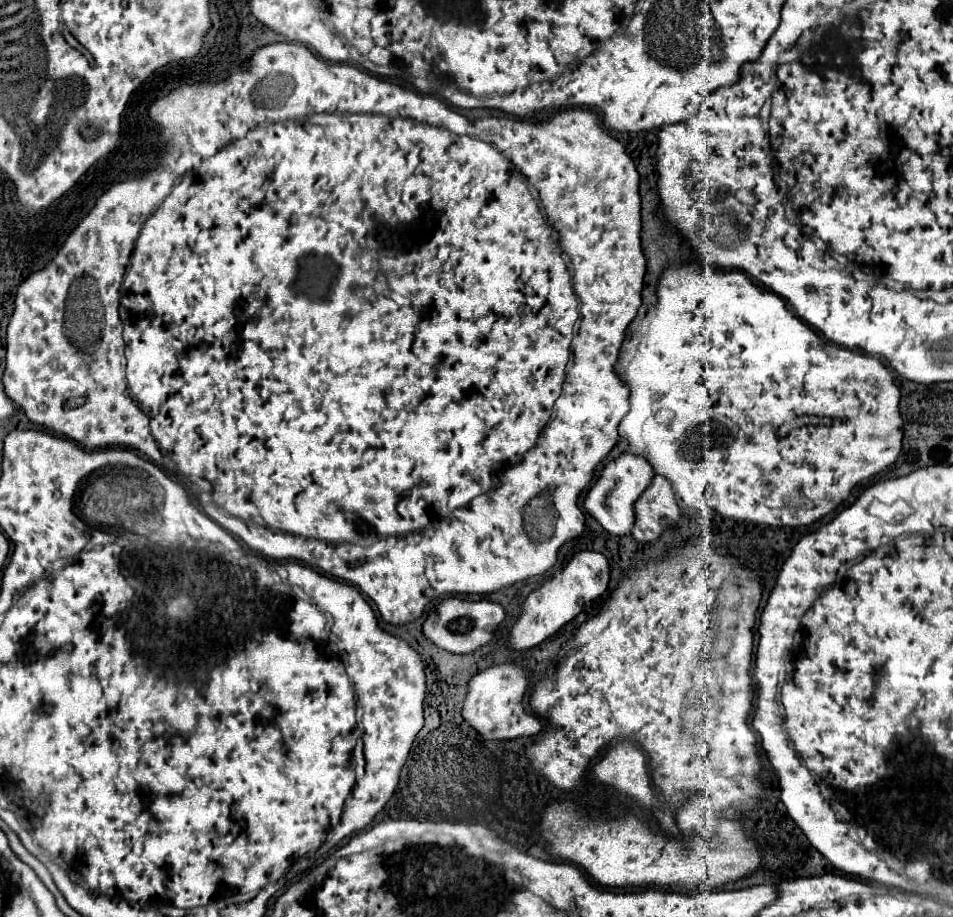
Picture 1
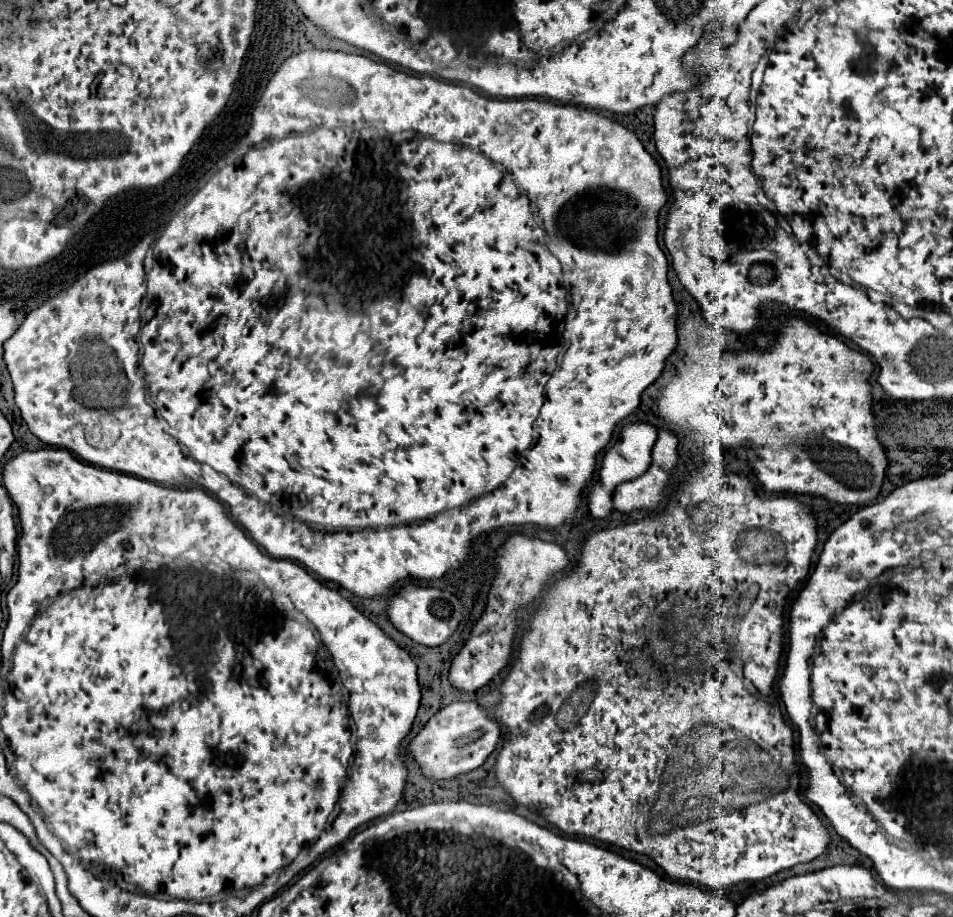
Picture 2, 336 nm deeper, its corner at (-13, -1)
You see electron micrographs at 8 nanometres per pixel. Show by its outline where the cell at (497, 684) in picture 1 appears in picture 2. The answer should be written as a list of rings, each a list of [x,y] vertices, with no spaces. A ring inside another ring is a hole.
[[[452,702],[428,720],[420,734],[408,746],[412,758],[420,764],[428,778],[454,778],[458,774],[470,774],[480,768],[496,750],[500,742],[500,724],[476,702]]]

